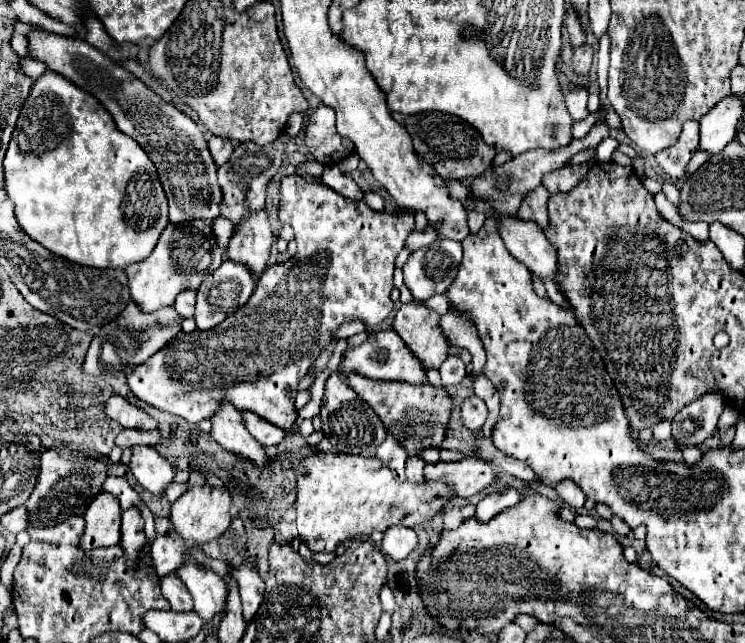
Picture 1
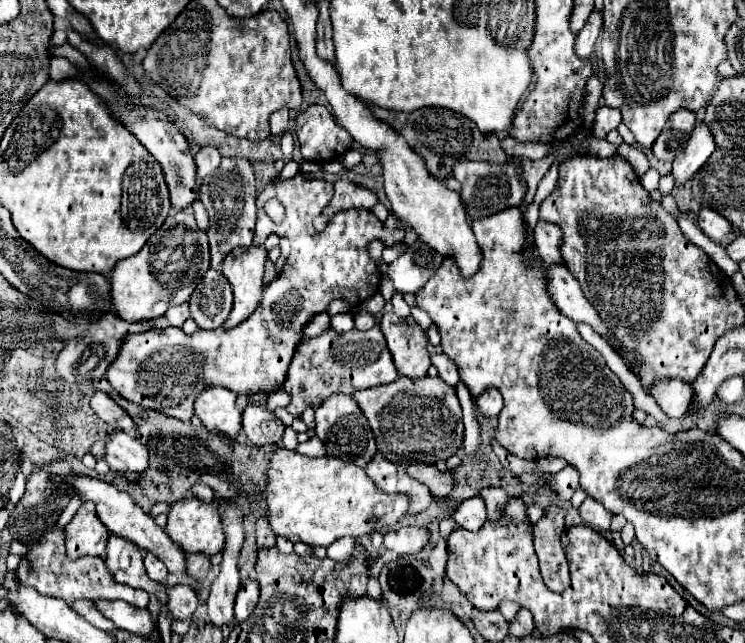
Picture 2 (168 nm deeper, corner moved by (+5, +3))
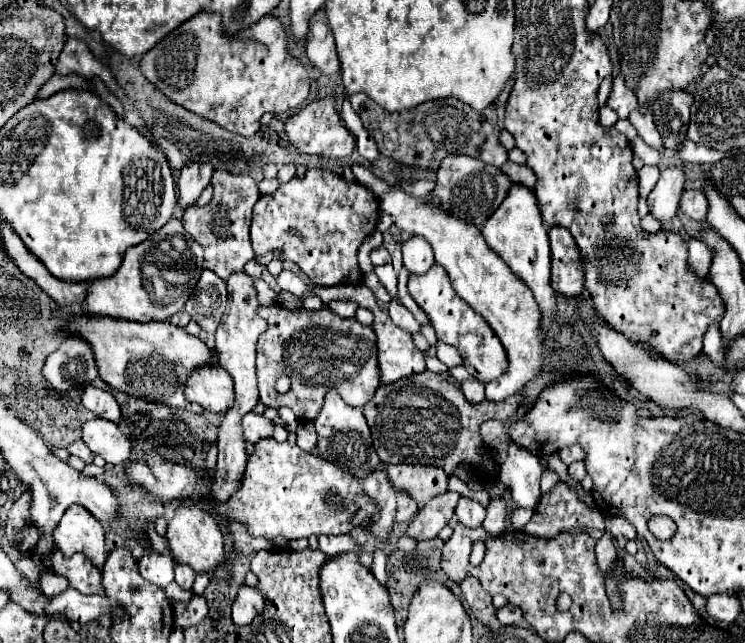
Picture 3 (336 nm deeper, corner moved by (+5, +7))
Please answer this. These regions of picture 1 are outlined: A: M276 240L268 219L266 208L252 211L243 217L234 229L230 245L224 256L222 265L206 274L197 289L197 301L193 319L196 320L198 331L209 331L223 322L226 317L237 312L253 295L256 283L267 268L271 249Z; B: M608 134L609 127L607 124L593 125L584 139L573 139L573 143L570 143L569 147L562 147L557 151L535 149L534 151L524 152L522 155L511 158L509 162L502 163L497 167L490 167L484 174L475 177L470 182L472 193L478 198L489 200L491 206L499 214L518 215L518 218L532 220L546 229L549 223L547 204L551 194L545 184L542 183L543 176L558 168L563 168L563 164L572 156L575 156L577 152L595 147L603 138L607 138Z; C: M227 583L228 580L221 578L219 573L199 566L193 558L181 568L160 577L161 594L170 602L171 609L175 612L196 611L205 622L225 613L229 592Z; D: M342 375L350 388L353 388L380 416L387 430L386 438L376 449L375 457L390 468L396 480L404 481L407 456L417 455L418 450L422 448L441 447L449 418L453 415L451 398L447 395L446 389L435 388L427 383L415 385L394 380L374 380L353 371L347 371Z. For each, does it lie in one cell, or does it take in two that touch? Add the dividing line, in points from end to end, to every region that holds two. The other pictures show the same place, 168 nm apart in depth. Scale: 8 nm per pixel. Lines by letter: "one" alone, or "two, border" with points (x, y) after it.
A: two, border (225, 256), (233, 261), (245, 263), (258, 277)
B: two, border (541, 183), (532, 188), (521, 199), (517, 207), (517, 214)
C: two, border (175, 570), (192, 598), (193, 610)
D: two, border (387, 431), (394, 436), (408, 455)

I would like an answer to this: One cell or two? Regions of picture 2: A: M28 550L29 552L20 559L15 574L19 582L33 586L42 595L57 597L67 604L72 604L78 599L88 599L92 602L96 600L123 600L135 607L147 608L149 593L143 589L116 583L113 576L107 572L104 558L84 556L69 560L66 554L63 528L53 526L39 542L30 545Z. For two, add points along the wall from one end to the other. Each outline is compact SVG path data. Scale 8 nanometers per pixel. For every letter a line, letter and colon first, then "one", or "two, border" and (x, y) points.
A: one

